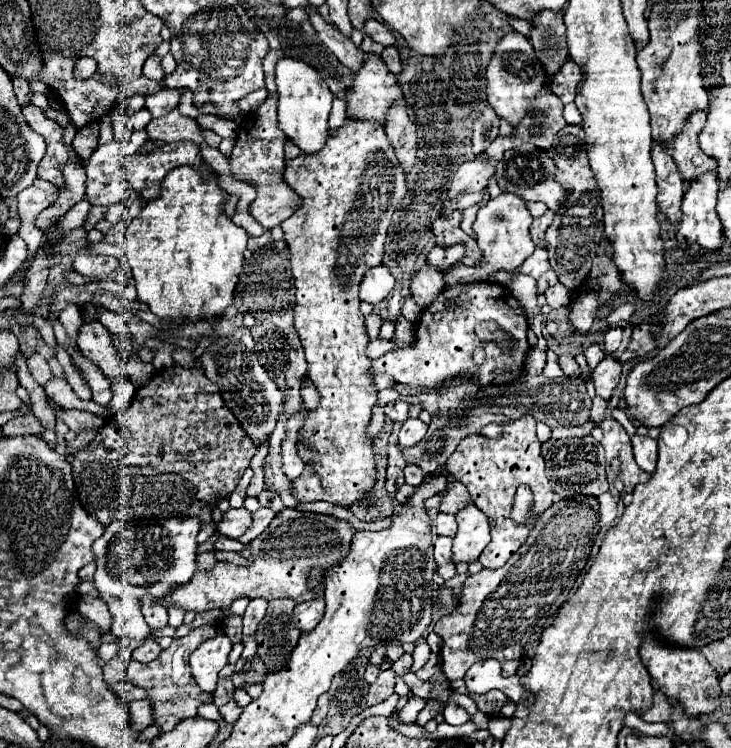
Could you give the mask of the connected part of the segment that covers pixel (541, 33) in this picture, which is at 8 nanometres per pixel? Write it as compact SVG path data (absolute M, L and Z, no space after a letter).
M539 12L533 18L535 30L531 32L529 40L537 52L537 58L543 62L549 76L555 74L555 70L567 62L567 40L565 40L565 24L561 12Z

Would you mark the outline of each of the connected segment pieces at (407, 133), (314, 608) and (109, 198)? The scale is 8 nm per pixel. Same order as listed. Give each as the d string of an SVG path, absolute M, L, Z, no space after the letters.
M395 100L387 112L385 118L385 132L397 152L397 158L401 166L409 172L415 164L415 152L417 152L417 134L415 124L407 116L407 104L405 100Z
M315 598L315 602L301 602L301 604L297 604L295 610L293 610L291 622L301 632L309 632L321 622L323 614L325 614L325 600L323 598Z
M119 142L99 146L85 162L87 196L91 204L117 204L129 199L129 186L123 172L125 156Z

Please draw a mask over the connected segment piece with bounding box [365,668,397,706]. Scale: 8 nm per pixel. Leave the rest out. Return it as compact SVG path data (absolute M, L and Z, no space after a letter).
M393 668L389 670L383 670L375 684L371 684L369 692L367 692L367 698L365 698L365 704L367 706L373 706L373 704L379 704L383 700L387 700L391 694L393 694L393 686L395 686L395 680L397 680L397 674Z

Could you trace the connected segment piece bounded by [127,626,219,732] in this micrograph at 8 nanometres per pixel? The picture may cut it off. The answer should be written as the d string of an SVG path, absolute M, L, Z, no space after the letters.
M203 626L203 628L195 628L191 630L185 638L173 638L173 644L163 650L153 662L149 664L141 664L141 662L131 662L129 666L129 672L127 672L127 680L139 688L145 688L147 696L149 696L149 702L151 702L151 708L153 708L153 718L155 718L155 724L163 730L163 732L169 732L173 730L181 720L185 718L193 718L197 716L197 708L201 704L209 704L213 702L213 696L203 692L199 688L199 684L193 680L191 676L191 670L189 670L189 654L201 644L205 642L207 638L213 638L215 634L219 632L217 626Z

